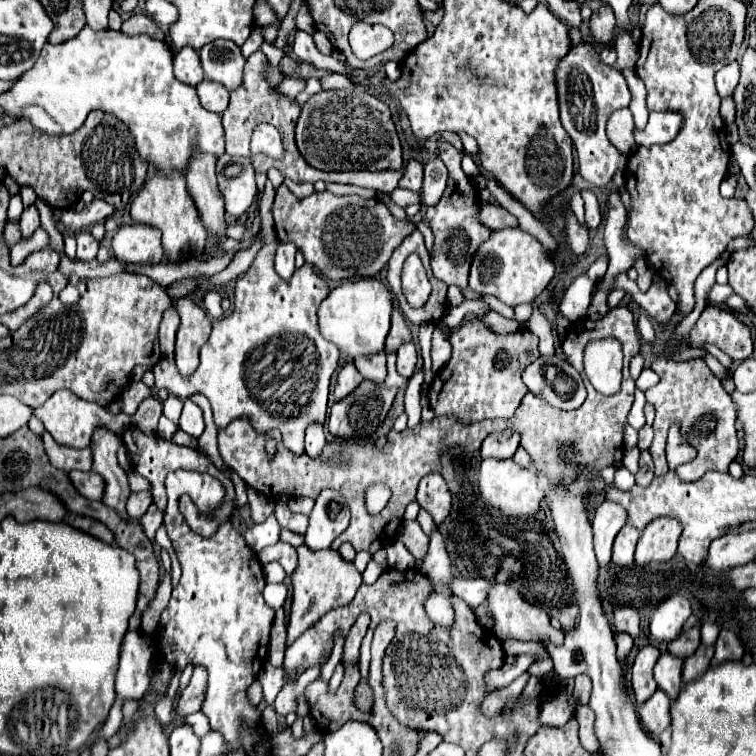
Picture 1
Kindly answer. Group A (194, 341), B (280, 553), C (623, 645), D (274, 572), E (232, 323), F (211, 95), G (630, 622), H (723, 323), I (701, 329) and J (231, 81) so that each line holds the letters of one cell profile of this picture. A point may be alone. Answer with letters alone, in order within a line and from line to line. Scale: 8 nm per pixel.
A
B
C
D
E
F
G
H I
J

